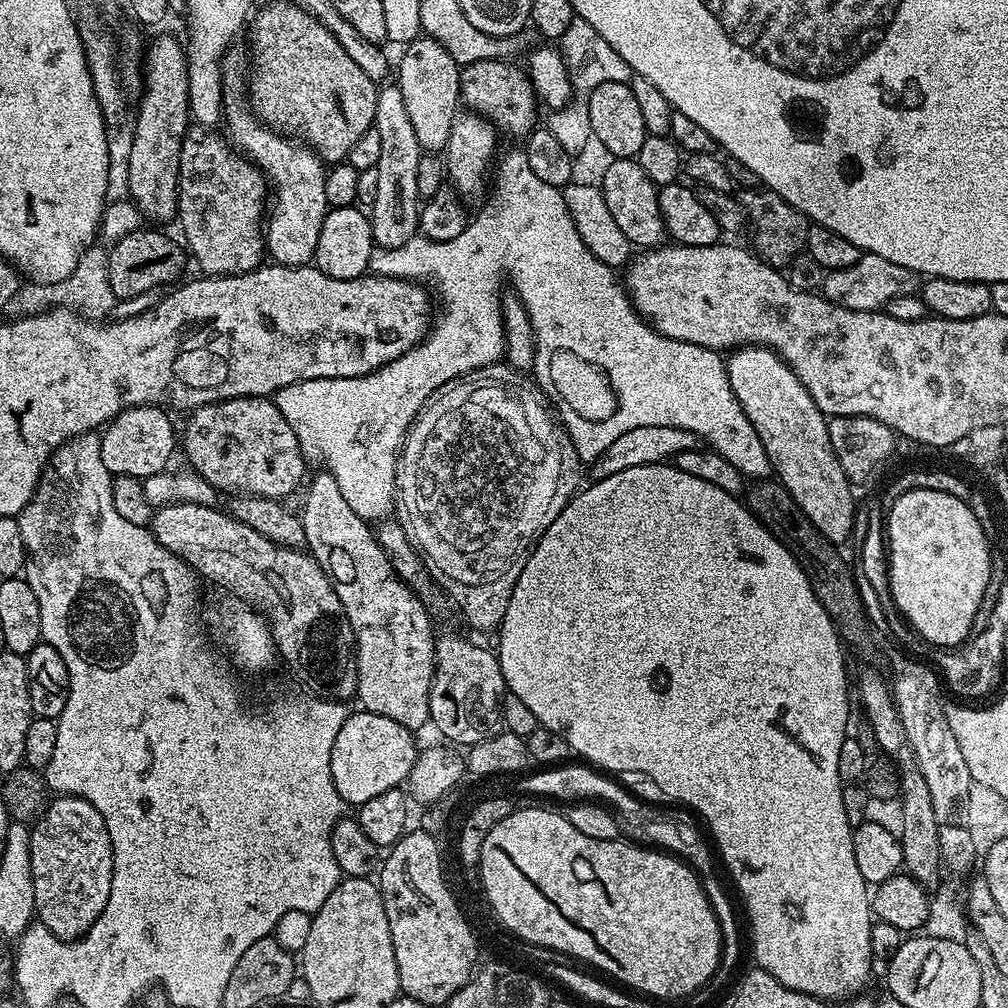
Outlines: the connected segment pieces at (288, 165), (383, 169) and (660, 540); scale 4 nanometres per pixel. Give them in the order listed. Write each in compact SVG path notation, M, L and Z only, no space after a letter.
M234 50L224 53L220 65L223 76L223 119L227 122L230 143L235 151L243 154L251 160L261 172L268 178L268 183L274 189L274 195L270 200L270 211L266 216L266 227L263 229L266 252L275 263L285 264L291 268L308 266L313 263L316 247L318 246L318 234L322 230L322 222L329 212L326 202L326 182L324 173L326 165L307 144L296 138L289 138L267 126L262 126L256 119L249 101L246 99L246 56Z
M385 83L377 91L374 126L382 137L382 155L375 167L378 174L378 194L374 194L374 202L370 205L372 238L381 248L393 248L402 246L402 242L410 242L410 238L417 235L422 207L418 182L414 182L422 149L414 134L414 126L406 114L406 102L402 99L399 83Z
M665 462L665 463L663 463L663 464L647 464L647 465L646 465L646 466L630 466L630 470L622 470L622 471L621 471L621 472L619 472L619 473L618 473L618 474L610 474L610 478L602 478L602 479L601 479L601 480L597 480L597 481L595 481L595 482L592 482L592 483L589 483L589 485L590 485L590 486L589 486L589 488L584 488L584 487L581 487L581 488L580 488L580 489L579 489L579 491L577 491L577 493L576 493L576 495L575 495L575 496L573 496L573 497L572 497L572 499L571 499L571 500L569 500L569 501L568 501L568 505L566 505L566 506L565 506L565 508L564 508L564 509L563 509L563 510L562 510L562 514L558 514L558 518L554 518L554 522L550 522L550 526L549 526L549 527L548 527L548 529L546 529L546 530L545 530L545 531L544 531L544 533L542 533L542 535L540 535L540 538L539 538L539 540L537 540L537 541L536 541L536 543L535 543L535 544L533 544L533 546L532 546L532 550L531 550L531 553L530 553L530 555L529 555L529 557L528 557L528 560L527 560L527 561L526 561L526 562L525 562L525 564L524 564L524 565L523 565L523 566L522 566L522 574L518 574L518 582L514 582L514 590L513 590L513 591L512 591L512 593L511 593L511 594L510 594L510 602L509 602L509 603L508 603L508 605L507 605L507 606L506 606L506 614L505 614L505 615L504 615L504 620L503 620L503 621L502 621L502 623L501 623L501 624L500 624L500 626L499 626L499 629L498 629L498 635L500 635L500 648L499 648L499 647L498 647L498 655L499 655L499 658L500 658L500 669L501 669L501 670L502 670L502 674L503 674L503 675L504 675L504 682L505 682L505 685L506 685L506 688L507 688L507 691L510 691L510 692L513 692L513 693L514 693L514 694L518 694L518 698L522 698L522 702L526 702L526 706L527 706L527 707L528 707L528 708L529 708L529 709L530 709L530 711L532 711L532 713L534 713L534 718L535 718L535 719L536 719L536 723L537 723L537 725L539 725L539 727L542 727L542 728L549 728L549 729L550 729L550 730L554 730L554 734L562 734L562 738L566 738L566 742L567 742L567 743L568 743L568 744L569 744L569 746L571 746L571 748L572 748L572 750L573 750L573 753L575 753L575 755L576 755L576 756L577 756L577 757L579 757L579 759L580 759L580 760L581 760L581 761L584 761L584 762L587 762L587 763L588 763L588 764L589 764L589 765L592 765L592 766L595 766L595 767L596 767L596 768L597 768L597 769L600 769L600 770L603 770L603 771L604 771L604 772L605 772L605 773L608 773L608 774L616 774L616 773L612 773L612 772L641 772L641 774L642 774L642 775L644 775L644 776L649 776L649 778L650 778L650 779L652 779L652 780L653 780L653 782L654 782L654 783L656 783L656 788L657 788L657 790L658 790L658 791L660 791L660 792L661 792L661 794L662 794L662 795L664 795L664 796L669 796L669 798L670 798L670 799L672 799L672 800L681 800L681 802L682 802L682 803L684 803L684 804L689 804L689 806L690 806L690 807L692 807L692 808L693 808L693 810L694 810L694 811L696 811L696 812L701 812L701 814L702 814L702 815L704 815L704 820L705 820L705 822L706 822L706 823L708 823L708 828L709 828L709 830L710 830L710 831L712 831L712 836L713 836L713 838L714 838L714 839L716 839L716 848L717 848L717 850L718 850L718 851L720 851L720 856L721 856L721 858L722 858L722 859L724 859L724 864L725 864L725 866L726 866L726 867L728 867L728 872L729 872L729 874L730 874L730 875L732 875L732 880L733 880L733 882L734 882L734 883L736 883L736 888L737 888L737 890L738 890L738 891L740 891L740 896L741 896L741 898L742 898L742 899L744 899L744 908L745 908L745 910L746 910L746 911L748 911L748 924L749 924L749 926L750 926L750 927L752 927L752 952L753 952L753 954L754 954L754 955L756 955L756 961L755 961L755 963L756 963L756 964L757 964L757 965L759 965L759 967L761 967L761 968L763 968L763 969L764 969L764 971L765 971L765 972L768 972L768 973L770 973L770 975L771 975L771 976L773 976L773 978L774 978L774 979L775 979L775 980L776 980L776 981L777 981L777 982L778 982L778 983L779 983L779 984L781 984L781 985L782 985L782 986L786 986L786 987L787 987L787 988L789 988L789 989L790 989L790 990L798 990L798 991L799 991L799 992L801 992L801 993L802 993L802 994L810 994L810 995L811 995L811 996L817 996L817 998L818 998L818 999L820 999L820 1000L826 1000L826 1001L829 1001L829 1002L835 1002L835 1000L844 1000L844 999L846 999L846 1000L845 1000L845 1001L847 1001L847 1000L848 1000L848 999L849 999L849 998L852 998L852 997L855 997L855 996L856 996L856 995L857 995L857 994L860 994L860 993L863 993L863 992L864 992L864 991L865 991L865 989L867 989L867 988L864 988L864 987L866 987L866 986L867 986L867 984L868 984L868 979L870 979L870 978L871 978L871 976L872 976L872 964L873 964L873 965L874 965L874 957L873 957L873 954L872 954L872 951L871 951L871 950L870 950L870 930L871 930L871 929L872 929L872 926L873 926L873 923L874 923L874 917L873 917L873 914L872 914L872 905L871 905L871 903L870 903L870 885L869 885L869 884L868 884L868 883L867 883L867 882L866 882L866 881L864 881L864 879L863 879L863 878L862 878L862 874L861 874L861 873L860 873L860 871L858 871L858 862L854 862L854 842L853 842L853 841L852 841L852 830L853 830L853 827L854 827L854 826L853 826L853 824L852 824L852 823L850 823L850 821L848 821L848 819L847 819L847 818L846 818L846 806L842 806L842 794L843 794L843 793L844 793L844 788L843 788L843 787L842 787L842 783L841 783L841 780L840 780L840 778L839 778L839 776L838 776L838 754L839 754L839 751L840 751L840 749L841 749L841 747L842 747L842 742L843 742L843 740L844 740L844 738L845 738L845 737L847 737L847 736L848 736L848 735L849 735L849 732L850 732L850 730L848 730L848 672L847 672L847 670L846 670L846 669L844 669L844 648L845 648L845 645L844 645L844 644L843 644L843 643L842 643L842 637L841 637L841 635L840 635L840 633L839 633L839 632L837 632L837 630L836 630L836 626L835 626L835 624L833 624L833 622L832 622L832 620L831 620L831 619L830 619L830 618L829 618L829 617L828 617L828 615L827 615L827 614L826 614L826 610L825 610L825 609L824 609L824 607L823 607L823 606L822 606L822 602L818 602L818 598L817 598L817 597L816 597L816 595L815 595L815 594L814 594L814 590L813 590L813 589L812 589L812 587L811 587L811 586L810 586L810 582L809 582L809 581L808 581L808 579L807 579L807 578L806 578L806 574L805 574L805 573L804 573L804 571L803 571L803 570L802 570L802 566L801 566L801 565L800 565L800 564L799 564L799 562L797 562L797 560L796 560L796 555L794 555L794 553L793 553L793 552L792 552L792 551L790 551L790 549L789 549L789 548L787 548L787 547L786 547L786 546L785 546L785 545L784 545L784 544L783 544L783 543L782 543L782 542L778 542L778 538L774 538L774 534L773 534L773 533L772 533L772 532L771 532L771 530L769 530L769 528L767 528L767 526L766 526L766 525L764 525L764 523L763 523L763 522L761 522L761 520L760 520L760 519L759 519L759 518L758 518L758 517L757 517L757 516L755 516L755 515L754 515L754 513L753 513L753 512L752 512L752 511L751 511L751 510L750 510L750 509L749 509L749 508L748 508L748 506L747 506L747 503L744 503L744 502L741 502L741 501L740 501L740 500L739 500L739 499L737 499L737 497L735 497L735 496L731 496L731 494L729 494L729 493L727 493L727 492L726 492L726 491L724 491L724 490L722 490L722 489L719 489L719 488L718 488L718 486L716 486L716 485L711 485L711 484L710 484L710 482L706 482L706 481L703 481L703 480L701 480L701 479L700 479L700 478L696 478L696 477L695 477L695 476L693 476L693 475L691 475L691 474L686 474L686 473L684 473L684 472L683 472L683 471L682 471L682 470L680 470L680 469L678 469L678 468L676 468L676 467L675 467L675 466L673 466L673 465L672 465L672 464L671 464L671 463L668 463L668 462Z

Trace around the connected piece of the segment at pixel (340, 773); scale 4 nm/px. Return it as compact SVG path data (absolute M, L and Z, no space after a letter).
M363 710L353 711L342 722L338 738L334 738L334 750L330 754L330 774L334 774L334 786L342 794L345 805L359 806L386 794L386 790L399 788L412 773L418 755L413 729L398 726L394 718Z

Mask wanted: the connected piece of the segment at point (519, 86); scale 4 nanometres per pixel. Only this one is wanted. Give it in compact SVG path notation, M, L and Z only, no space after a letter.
M507 60L480 61L461 67L460 98L465 109L480 113L501 133L508 136L527 137L537 127L536 104L538 97L527 71L515 68Z

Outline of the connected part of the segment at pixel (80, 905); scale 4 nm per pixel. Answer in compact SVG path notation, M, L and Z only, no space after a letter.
M60 794L55 797L56 801L49 803L44 811L40 813L38 819L31 825L28 841L30 842L30 866L32 867L32 885L34 886L34 906L36 907L35 919L46 926L46 930L50 930L60 940L79 940L84 936L90 926L94 926L94 922L98 918L98 914L102 914L102 910L106 906L106 898L110 898L110 882L112 881L112 843L110 842L110 834L106 830L106 822L102 818L102 814L98 814L98 810L94 810L94 806L90 802L86 802L80 796L69 796Z

